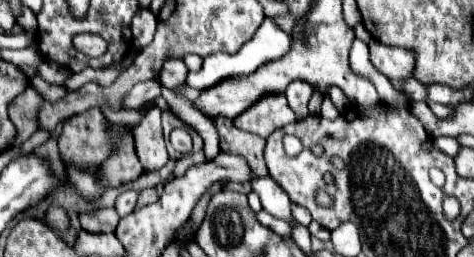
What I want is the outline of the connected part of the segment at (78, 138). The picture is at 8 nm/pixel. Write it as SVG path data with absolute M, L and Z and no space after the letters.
M89 109L69 117L59 137L61 161L83 171L105 161L105 155L111 153L111 141L105 127L107 123L101 109Z

